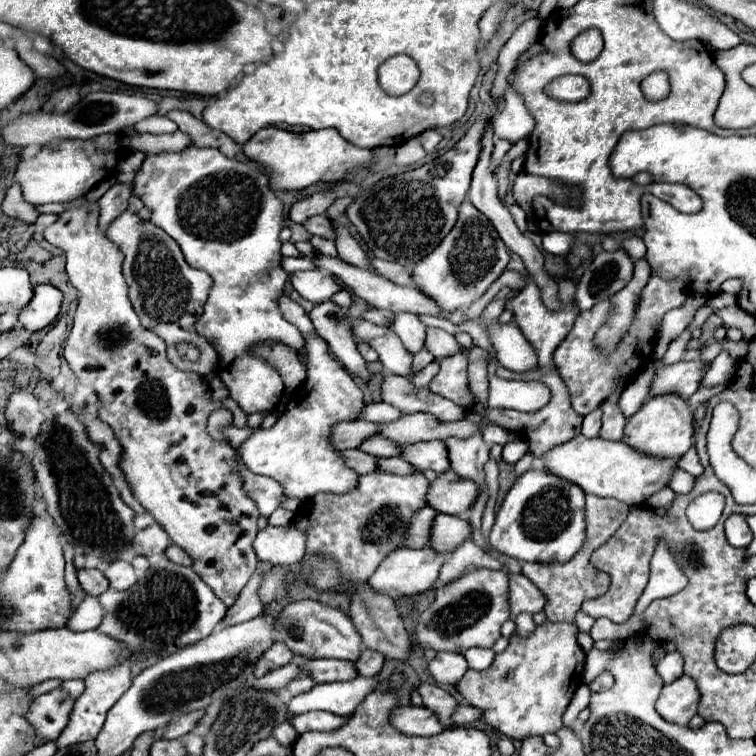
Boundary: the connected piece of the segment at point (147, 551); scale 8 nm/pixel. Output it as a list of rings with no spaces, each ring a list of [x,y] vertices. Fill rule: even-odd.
[[[152,524],[144,530],[140,530],[134,540],[130,542],[132,552],[136,556],[154,556],[154,554],[162,554],[170,544],[170,538],[164,534],[164,530],[160,530],[160,526]]]

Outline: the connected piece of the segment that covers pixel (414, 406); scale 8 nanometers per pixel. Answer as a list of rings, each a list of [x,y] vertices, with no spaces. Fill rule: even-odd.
[[[386,376],[382,384],[382,400],[392,404],[404,414],[412,412],[430,412],[440,422],[456,422],[466,416],[466,410],[458,404],[432,394],[428,388],[416,388],[410,378],[404,376]]]

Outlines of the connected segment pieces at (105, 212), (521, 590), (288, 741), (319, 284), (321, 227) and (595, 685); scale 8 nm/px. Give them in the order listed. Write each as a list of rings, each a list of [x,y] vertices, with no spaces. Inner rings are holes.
[[[114,184],[100,200],[98,200],[98,206],[100,206],[100,212],[98,212],[98,230],[106,230],[110,226],[110,222],[114,218],[118,218],[126,206],[128,206],[128,198],[132,194],[132,188],[130,186],[124,186],[124,184]]]
[[[508,572],[508,578],[508,606],[512,620],[522,612],[534,614],[544,608],[546,598],[540,596],[540,590],[526,576]]]
[[[282,722],[282,724],[274,726],[272,736],[274,736],[282,746],[288,746],[288,748],[296,742],[296,730],[294,730],[294,726],[292,726],[290,722]]]
[[[308,270],[308,272],[294,272],[290,276],[292,286],[296,288],[296,292],[310,300],[312,304],[318,302],[326,302],[330,300],[336,292],[342,290],[342,286],[332,278],[332,276],[324,276],[320,270]]]
[[[312,216],[310,220],[304,222],[304,226],[314,236],[332,238],[332,228],[330,228],[330,218],[328,216]]]
[[[602,672],[594,682],[590,682],[590,690],[592,692],[600,692],[600,690],[608,690],[614,684],[614,676],[610,672]]]

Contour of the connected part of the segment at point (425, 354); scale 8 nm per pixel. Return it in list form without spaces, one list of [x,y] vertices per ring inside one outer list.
[[[424,346],[424,348],[414,356],[414,368],[412,368],[412,370],[418,372],[418,370],[422,370],[422,368],[424,368],[428,362],[432,362],[432,360],[434,360],[434,356],[432,356],[432,354],[428,352],[428,348]]]

